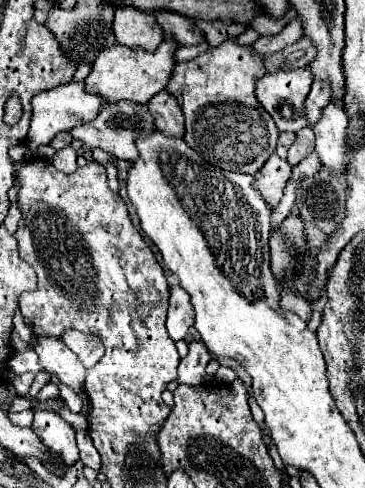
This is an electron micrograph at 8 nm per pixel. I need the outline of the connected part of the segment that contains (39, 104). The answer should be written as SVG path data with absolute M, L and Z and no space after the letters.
M83 81L81 83L67 83L49 91L43 91L39 95L33 97L33 117L31 117L31 129L27 135L27 149L35 151L41 145L47 145L57 133L61 131L69 131L73 125L77 123L87 123L91 119L97 117L97 111L101 111L101 99L97 99L97 95L89 95L83 89Z

